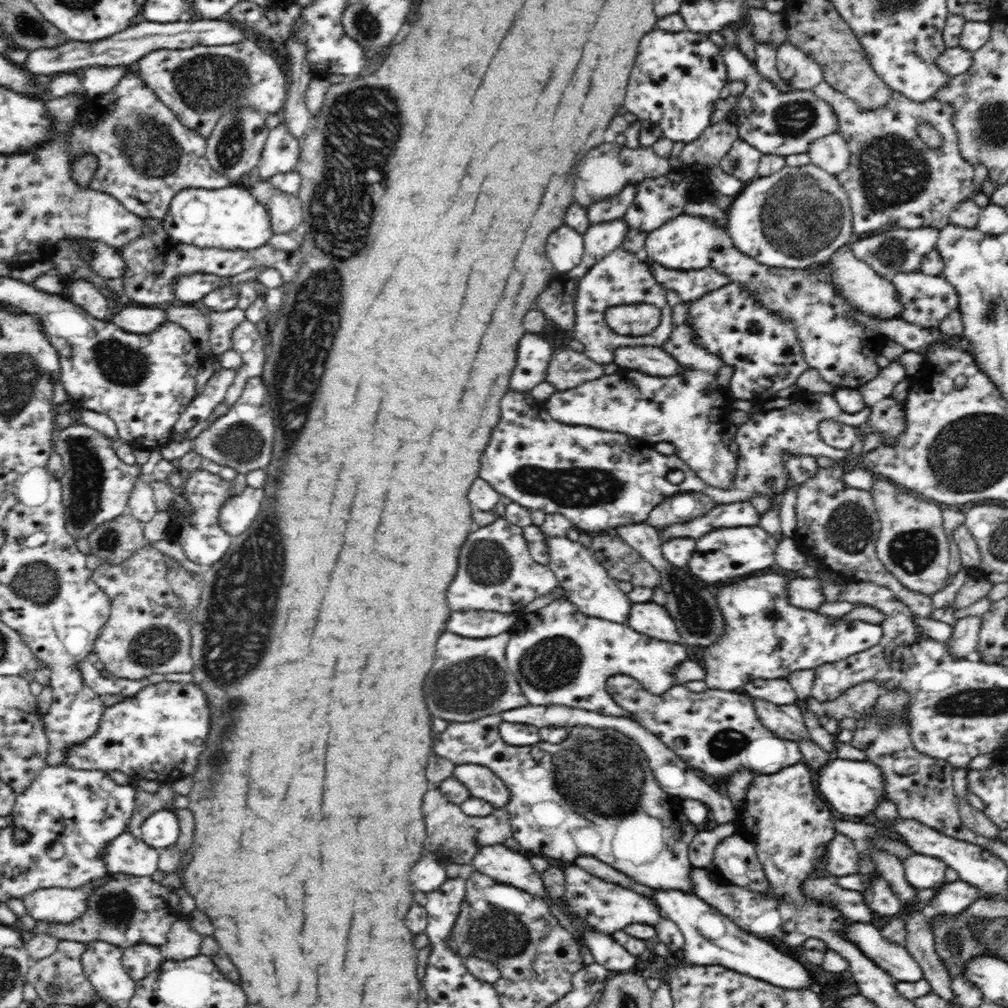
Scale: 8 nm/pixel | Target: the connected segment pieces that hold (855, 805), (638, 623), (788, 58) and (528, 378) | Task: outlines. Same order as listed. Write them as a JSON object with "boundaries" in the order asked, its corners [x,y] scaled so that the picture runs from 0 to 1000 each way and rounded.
{"boundaries":[[[[827,753],[818,761],[814,762],[813,767],[809,767],[811,786],[820,796],[821,799],[830,807],[832,811],[840,810],[857,811],[866,807],[870,800],[879,793],[882,793],[878,781],[878,772],[872,760],[859,754]]],[[[651,597],[628,599],[623,620],[631,627],[655,636],[677,638],[669,614],[659,600]]],[[[781,40],[771,48],[771,68],[775,79],[788,89],[806,90],[816,81],[815,66]]],[[[522,331],[514,343],[514,361],[508,369],[506,385],[520,389],[540,379],[548,350],[548,343],[537,331]]]]}

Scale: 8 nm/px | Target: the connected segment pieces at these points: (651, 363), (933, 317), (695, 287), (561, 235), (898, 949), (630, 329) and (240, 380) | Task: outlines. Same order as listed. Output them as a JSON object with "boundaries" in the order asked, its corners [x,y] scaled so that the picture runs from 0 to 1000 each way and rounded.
{"boundaries":[[[[617,343],[609,348],[608,361],[613,366],[634,367],[645,372],[673,371],[673,358],[650,343]]],[[[914,268],[904,271],[892,270],[883,276],[883,279],[895,301],[895,310],[891,316],[899,320],[919,326],[929,326],[933,319],[950,304],[950,291],[936,273],[921,274]]],[[[636,252],[639,261],[643,263],[645,271],[649,273],[649,278],[653,283],[657,283],[661,288],[673,291],[676,300],[683,301],[692,298],[700,290],[716,286],[722,282],[722,275],[712,271],[708,265],[700,265],[696,268],[671,268],[662,267],[660,264],[642,256]]],[[[558,224],[550,232],[546,232],[542,242],[542,252],[554,271],[563,270],[573,264],[579,249],[578,233],[563,224]]],[[[845,915],[841,921],[841,932],[851,938],[851,941],[870,955],[889,974],[909,976],[917,972],[917,965],[911,954],[899,943],[895,937],[883,937],[874,929],[874,924],[866,917]]],[[[639,301],[608,304],[601,308],[600,316],[611,331],[639,333],[653,323],[655,307]]],[[[246,317],[239,319],[239,322],[232,327],[231,342],[231,347],[238,351],[241,362],[232,373],[232,377],[223,391],[221,399],[226,403],[230,403],[237,396],[247,375],[259,373],[265,356],[262,348],[264,337],[254,326],[254,322]]]]}

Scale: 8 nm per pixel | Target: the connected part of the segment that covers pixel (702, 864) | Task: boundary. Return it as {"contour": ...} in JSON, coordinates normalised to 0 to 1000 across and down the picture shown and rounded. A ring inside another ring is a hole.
{"contour":[[[724,815],[692,824],[683,839],[683,852],[685,852],[687,861],[702,861],[706,857],[710,838],[728,827],[730,827],[729,819]]]}

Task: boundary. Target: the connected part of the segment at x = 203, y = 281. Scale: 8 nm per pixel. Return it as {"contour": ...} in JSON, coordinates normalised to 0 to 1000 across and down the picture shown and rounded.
{"contour":[[[203,271],[177,274],[171,280],[171,291],[176,301],[194,300],[220,284],[220,275]]]}

